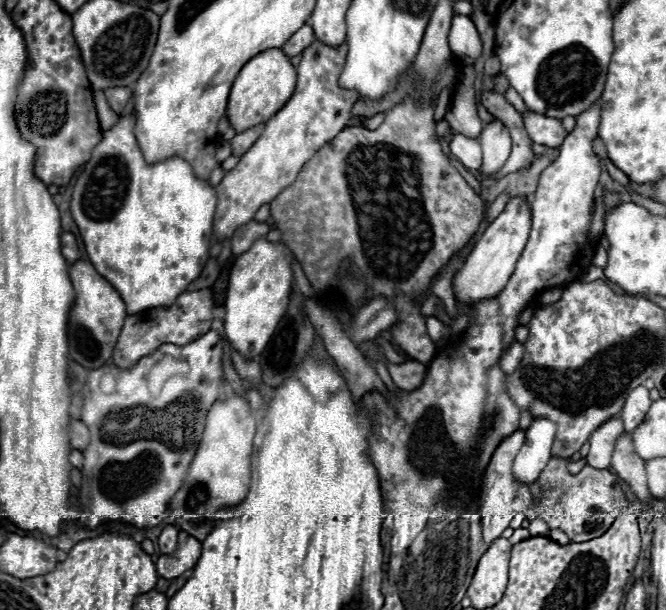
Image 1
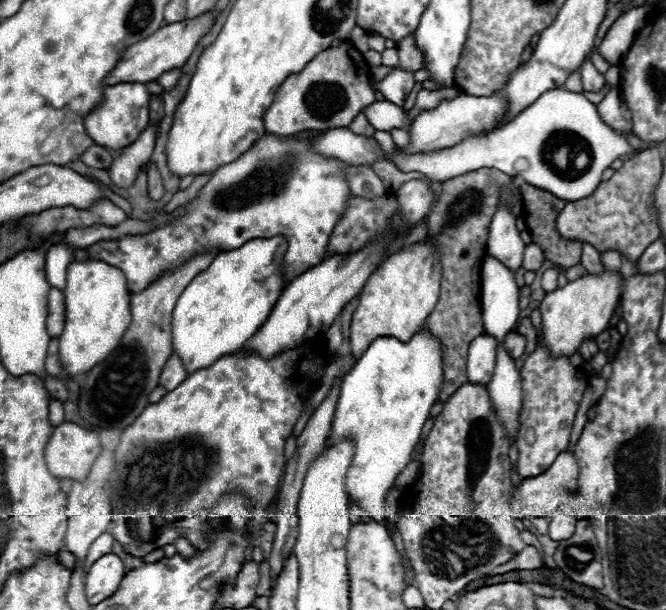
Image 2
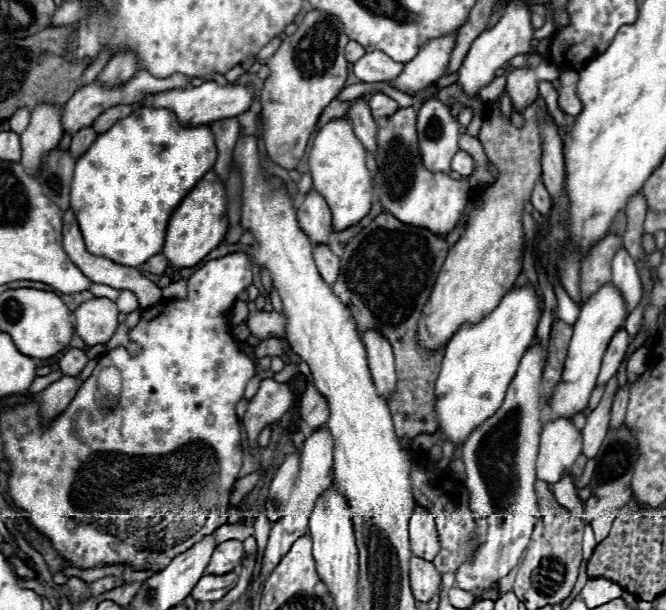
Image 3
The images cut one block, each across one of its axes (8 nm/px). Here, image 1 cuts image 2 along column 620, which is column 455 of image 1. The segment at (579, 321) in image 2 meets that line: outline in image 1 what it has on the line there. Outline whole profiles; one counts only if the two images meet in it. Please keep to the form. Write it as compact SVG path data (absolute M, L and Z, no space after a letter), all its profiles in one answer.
M526 196L510 198L506 208L498 214L498 218L494 222L490 222L490 226L486 228L482 238L476 242L476 246L470 252L468 260L464 262L462 270L454 276L456 298L462 302L476 302L476 300L482 300L488 296L496 296L514 272L514 266L528 242L530 226L532 226L532 214L530 214L530 204L528 204Z

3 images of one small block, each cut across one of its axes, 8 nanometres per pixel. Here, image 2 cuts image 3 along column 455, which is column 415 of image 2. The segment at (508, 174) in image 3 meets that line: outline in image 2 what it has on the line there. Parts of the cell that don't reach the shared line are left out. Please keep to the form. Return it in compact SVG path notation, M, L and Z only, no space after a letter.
M414 244L384 260L368 278L360 292L360 304L350 324L350 350L358 360L380 336L392 336L408 342L434 310L440 294L440 258L430 244Z

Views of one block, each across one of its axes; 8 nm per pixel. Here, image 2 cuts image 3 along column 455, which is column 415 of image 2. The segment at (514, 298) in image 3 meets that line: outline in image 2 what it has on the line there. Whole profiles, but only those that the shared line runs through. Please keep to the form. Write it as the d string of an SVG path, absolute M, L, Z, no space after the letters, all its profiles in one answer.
M424 328L418 330L410 342L400 342L396 338L376 338L364 356L354 364L354 368L344 376L342 388L340 388L340 400L336 404L330 436L328 436L328 446L338 444L342 440L354 442L354 456L352 464L346 472L346 494L350 500L350 506L354 504L362 514L372 516L388 528L392 534L394 528L386 520L384 514L384 502L386 494L394 484L394 478L406 468L406 464L412 460L414 446L420 438L422 426L428 420L430 408L434 406L438 392L442 384L442 352L440 352L440 342L434 340Z

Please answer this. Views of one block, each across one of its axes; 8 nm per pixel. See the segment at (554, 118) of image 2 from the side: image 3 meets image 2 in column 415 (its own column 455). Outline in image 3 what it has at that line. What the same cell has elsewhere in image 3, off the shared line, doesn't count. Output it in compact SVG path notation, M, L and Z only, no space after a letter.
M458 152L454 158L452 158L452 170L462 174L462 176L470 176L474 172L474 160L468 152Z

